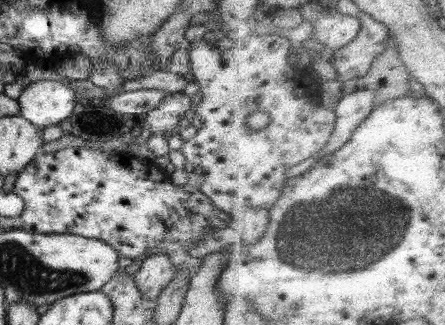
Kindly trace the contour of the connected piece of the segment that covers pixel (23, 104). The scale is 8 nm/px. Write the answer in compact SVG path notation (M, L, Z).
M39 80L23 89L16 101L20 115L44 129L69 117L77 99L71 87L55 80Z

